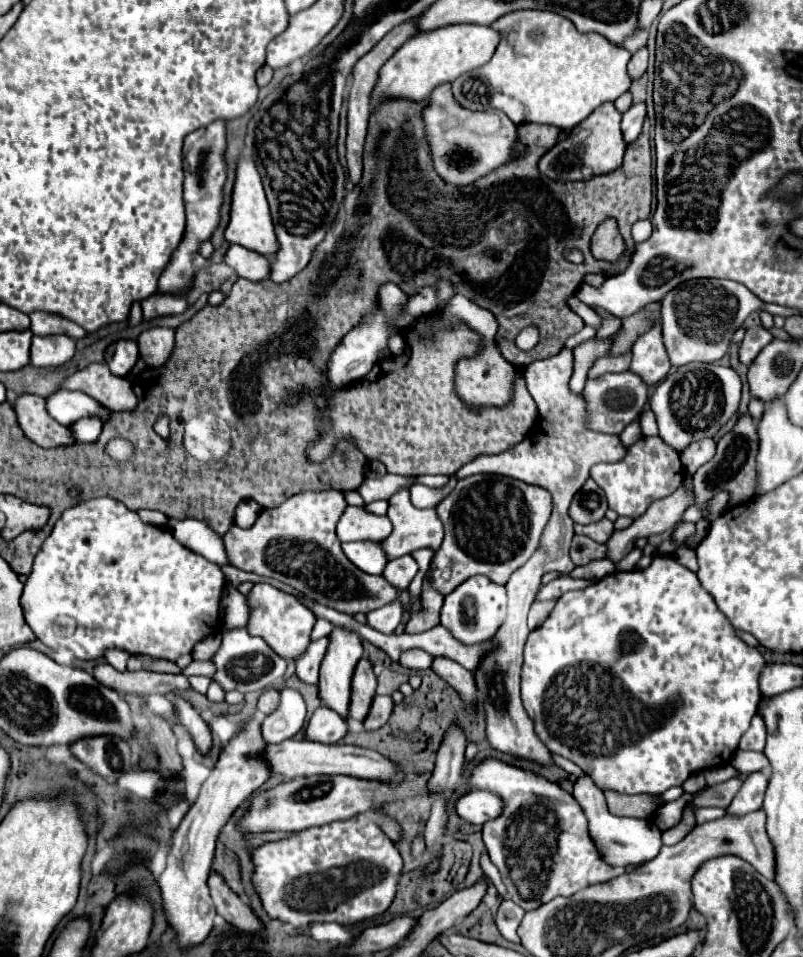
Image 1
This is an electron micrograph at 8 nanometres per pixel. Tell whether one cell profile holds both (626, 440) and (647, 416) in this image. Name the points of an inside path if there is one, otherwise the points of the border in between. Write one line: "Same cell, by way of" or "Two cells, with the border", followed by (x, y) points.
Two cells, with the border (638, 419), (640, 424), (640, 431), (643, 438)

